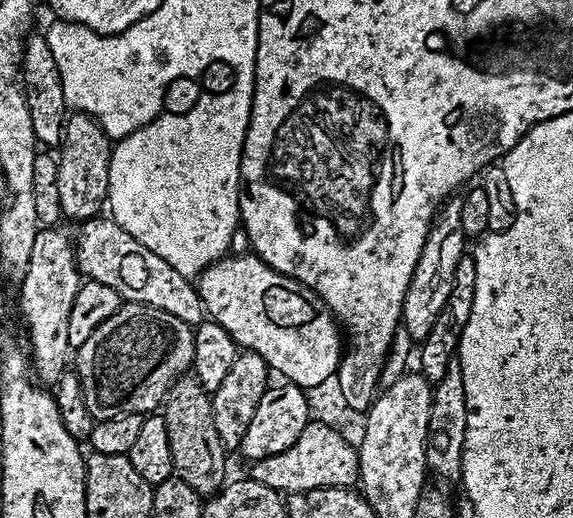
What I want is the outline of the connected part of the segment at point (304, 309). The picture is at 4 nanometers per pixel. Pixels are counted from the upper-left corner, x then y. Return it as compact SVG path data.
M226 255L201 273L195 287L201 293L204 311L215 323L223 326L223 330L227 330L227 334L242 349L262 356L270 369L276 375L278 372L288 383L309 389L336 373L343 355L343 348L340 348L343 340L337 337L339 328L329 309L321 299L315 299L314 293L308 288L282 272L277 272L270 264L262 262L260 256Z

